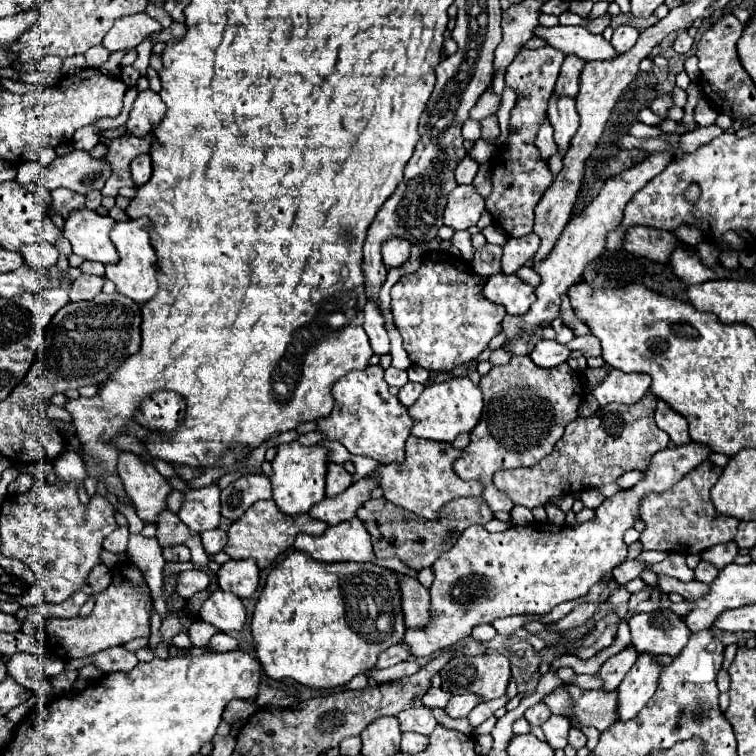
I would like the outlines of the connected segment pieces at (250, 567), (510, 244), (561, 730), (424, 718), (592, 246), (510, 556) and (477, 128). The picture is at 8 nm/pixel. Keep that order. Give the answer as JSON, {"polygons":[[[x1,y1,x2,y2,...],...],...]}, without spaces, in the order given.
{"polygons":[[[229,560,219,568,221,590,233,592,239,598,249,598,259,586,259,568,253,560]],[[527,234,521,238,509,238,507,244,503,246,503,272,505,274,515,274,527,260,533,258,533,254,539,248,539,238,537,234]],[[551,716,541,728,543,728,547,742,553,750,567,746,567,734,569,734,571,722,565,716]],[[427,706,409,708,409,710,401,712,397,716,397,720,399,720,403,732,419,732,419,734,425,734,425,736,429,736,437,726,437,720]],[[655,152,651,154,647,160,643,160,641,164,625,170,623,174,617,174,609,180,605,180,605,186,601,188,601,194,597,194,597,198,593,198,583,210,581,214,577,214,575,218,569,220,569,224,565,226,561,238,557,240,553,252,549,252,549,256,541,262,533,264,533,270,539,274,541,284,535,288,535,296,537,300,533,302,533,306,529,308,527,314,523,316,505,316,501,326,503,332,507,336,503,350,509,354,527,354,529,350,529,342,535,338,535,328,547,326,551,324,555,318,559,318,559,308,561,308,561,296,567,292,569,286,577,284,583,276,583,270,589,262,593,262,601,250,605,248,605,236,609,230,615,230,621,224,623,218,623,210,625,204,631,200,631,196,635,192,639,192,653,176,657,176,661,170,665,170,665,166,673,160,673,156,669,152]],[[689,442,683,446,669,446,661,452,657,452,651,458,649,470,645,472,645,478,629,488,621,490,615,496,607,498,599,508,597,516,577,528,569,526,555,526,555,524,529,524,529,526,509,526,501,534,491,534,483,526,469,526,461,538,455,542,455,546,445,552,437,562,433,564,435,582,431,586,431,620,421,630,409,630,405,632,405,640,411,646,411,656,431,656,437,654,461,638,467,638,471,630,479,624,491,624,497,618,515,616,515,614,547,614,557,604,581,598,589,592,593,584,601,580,603,574,611,572,615,566,619,566,627,558,627,544,623,542,623,532,633,528,635,520,639,520,639,506,641,500,651,492,663,492,675,486,687,472,691,472,695,466,699,466,703,460,707,460,711,454,709,446]],[[471,118,465,120,465,124,463,124,463,138,471,140,471,142,479,140,481,138,481,124,477,120,471,120]]]}

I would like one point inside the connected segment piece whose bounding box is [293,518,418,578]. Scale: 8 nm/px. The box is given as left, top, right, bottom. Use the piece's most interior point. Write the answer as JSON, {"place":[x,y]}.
{"place":[349,541]}

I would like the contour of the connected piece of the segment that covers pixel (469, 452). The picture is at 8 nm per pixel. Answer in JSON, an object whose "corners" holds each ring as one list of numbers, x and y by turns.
{"corners":[[513,356,509,364,495,366,487,376,481,376,479,388,483,392,485,408,479,424,469,434,469,444,455,460,453,470,461,480,483,482,482,497,493,512,510,512,514,504,495,487,493,474,501,468,533,466,553,452,565,426,577,418,577,408,585,394,583,378,567,364,547,370,533,364,529,356]]}

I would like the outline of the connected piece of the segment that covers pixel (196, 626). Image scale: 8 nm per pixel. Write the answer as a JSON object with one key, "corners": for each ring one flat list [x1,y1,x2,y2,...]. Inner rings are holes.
{"corners":[[197,620,193,622,188,630,191,645,193,647,203,648,209,644,211,636,217,634,219,630,215,626,211,626,209,622,203,622,203,620]]}

